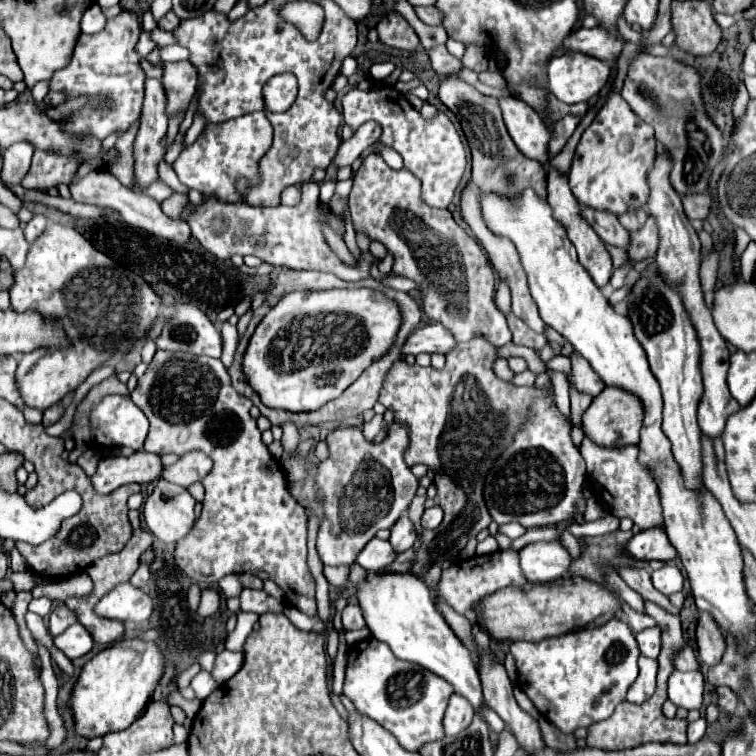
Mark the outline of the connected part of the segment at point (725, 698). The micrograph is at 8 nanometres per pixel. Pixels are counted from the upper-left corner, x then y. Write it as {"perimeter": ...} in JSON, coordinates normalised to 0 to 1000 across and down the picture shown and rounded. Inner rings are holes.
{"perimeter":[[[951,907],[948,910],[948,921],[951,921],[951,934],[962,942],[962,944],[970,944],[972,942],[972,937],[975,937],[975,921],[972,921],[972,915],[967,913],[967,910],[962,910],[962,907]]]}

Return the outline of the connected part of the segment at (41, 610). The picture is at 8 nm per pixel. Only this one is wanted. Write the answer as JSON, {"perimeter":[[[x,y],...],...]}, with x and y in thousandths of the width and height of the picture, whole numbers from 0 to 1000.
{"perimeter":[[[44,791],[38,799],[38,807],[52,815],[62,815],[67,810],[67,794],[65,791]]]}

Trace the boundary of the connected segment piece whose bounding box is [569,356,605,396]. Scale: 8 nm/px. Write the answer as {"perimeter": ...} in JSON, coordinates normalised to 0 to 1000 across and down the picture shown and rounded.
{"perimeter":[[[755,471],[755,479],[758,479],[758,495],[753,500],[753,505],[769,516],[769,519],[776,519],[782,524],[790,524],[800,508],[795,505],[795,500],[784,492],[784,487],[779,484],[776,476],[771,476],[769,471]]]}

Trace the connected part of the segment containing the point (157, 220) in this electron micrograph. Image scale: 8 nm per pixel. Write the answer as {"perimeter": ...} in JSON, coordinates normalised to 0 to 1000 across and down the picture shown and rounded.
{"perimeter":[[[118,228],[110,235],[97,233],[97,241],[91,243],[91,249],[94,249],[97,265],[123,270],[123,272],[144,272],[144,275],[160,280],[160,291],[176,302],[192,304],[202,312],[210,312],[210,315],[218,315],[218,317],[226,317],[234,323],[247,323],[253,317],[253,304],[250,304],[250,296],[245,291],[234,291],[234,288],[221,286],[213,278],[213,270],[208,265],[189,259],[189,257],[176,257],[144,228]]]}

